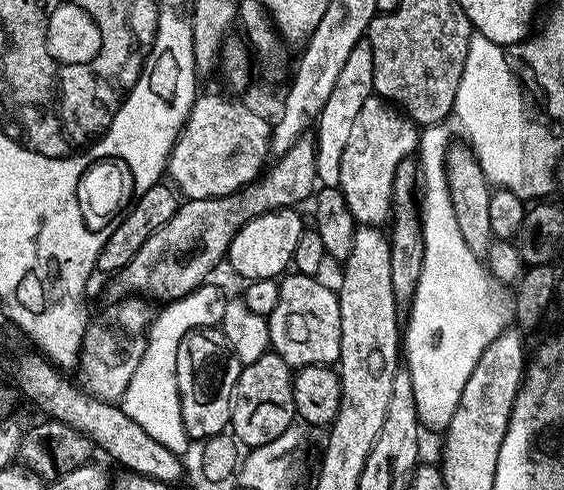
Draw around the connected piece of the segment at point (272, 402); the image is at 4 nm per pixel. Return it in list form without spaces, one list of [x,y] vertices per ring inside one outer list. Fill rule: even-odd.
[[[269,352],[244,366],[231,401],[230,429],[244,447],[254,448],[277,440],[296,421],[293,400],[293,368],[281,355]]]

